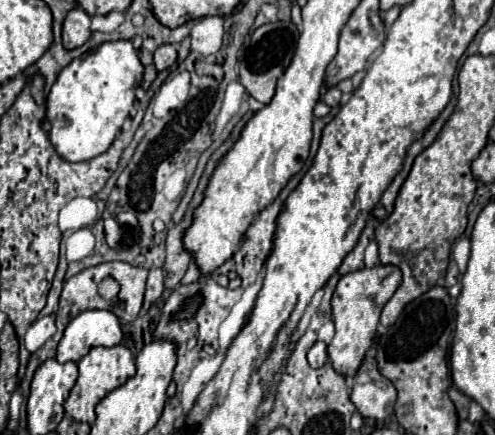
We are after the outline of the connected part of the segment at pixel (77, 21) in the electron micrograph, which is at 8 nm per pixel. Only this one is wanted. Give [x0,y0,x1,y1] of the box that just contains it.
[63,9,91,49]

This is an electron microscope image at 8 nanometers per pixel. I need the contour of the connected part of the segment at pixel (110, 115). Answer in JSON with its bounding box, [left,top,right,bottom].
[47,39,143,163]

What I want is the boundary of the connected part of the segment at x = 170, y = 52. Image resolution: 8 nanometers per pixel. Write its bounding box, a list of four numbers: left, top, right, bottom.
[155,45,177,71]

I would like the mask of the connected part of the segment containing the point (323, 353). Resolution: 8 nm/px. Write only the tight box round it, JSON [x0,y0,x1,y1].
[307,341,327,369]

